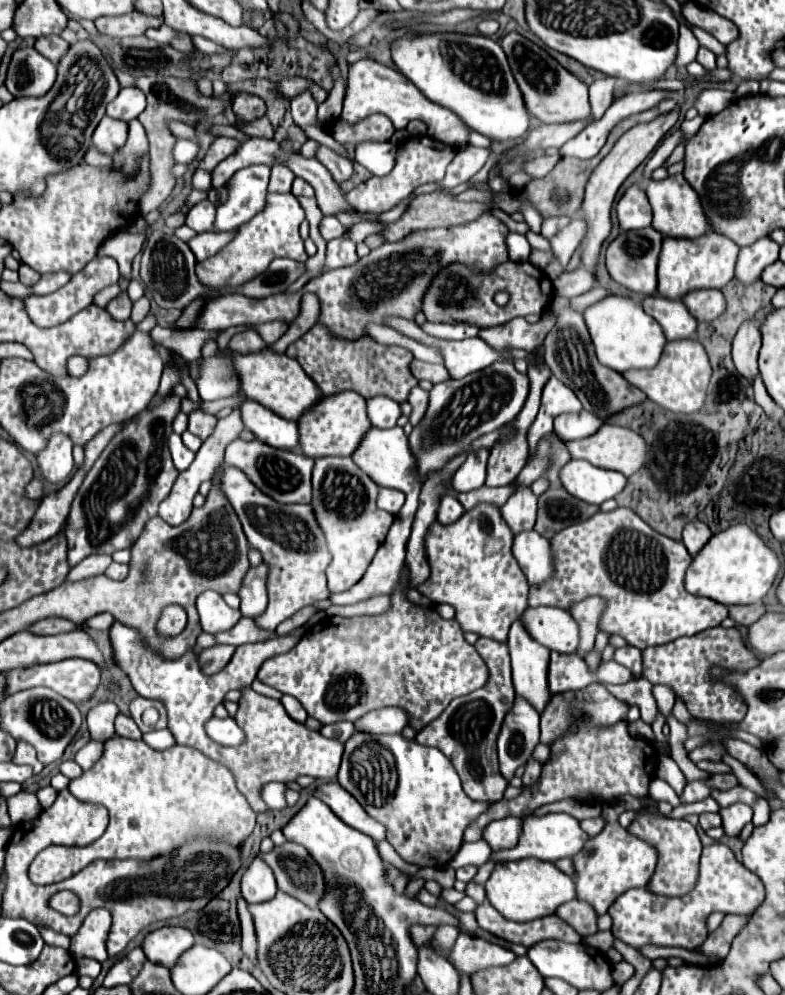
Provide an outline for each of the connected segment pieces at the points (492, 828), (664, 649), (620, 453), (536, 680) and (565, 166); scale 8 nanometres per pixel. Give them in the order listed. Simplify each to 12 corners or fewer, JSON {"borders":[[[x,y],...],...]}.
{"borders":[[[522,818],[486,826],[482,836],[494,852],[514,848],[522,836]],[[736,628],[650,646],[644,678],[670,684],[694,718],[738,722],[746,706],[710,666],[758,659]],[[604,424],[566,442],[572,458],[636,474],[646,460],[638,432]],[[512,624],[508,648],[516,694],[538,712],[550,698],[550,650]],[[658,108],[612,128],[590,160],[562,158],[522,194],[548,216],[578,214],[584,186],[624,132],[658,118]]]}

